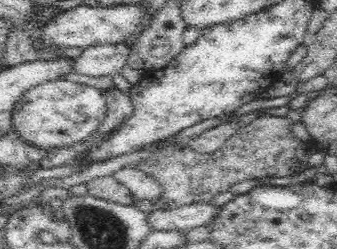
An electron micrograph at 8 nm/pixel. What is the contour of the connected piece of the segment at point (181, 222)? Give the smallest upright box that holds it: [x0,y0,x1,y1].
[148,203,223,231]

